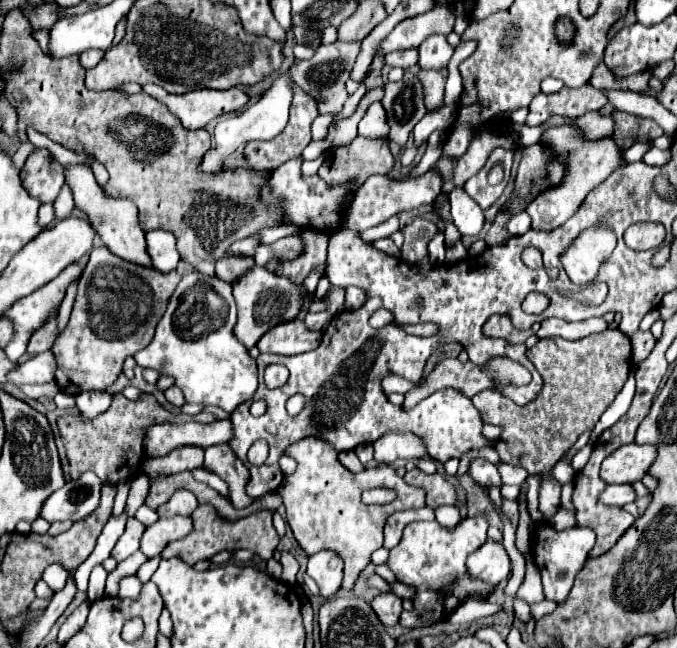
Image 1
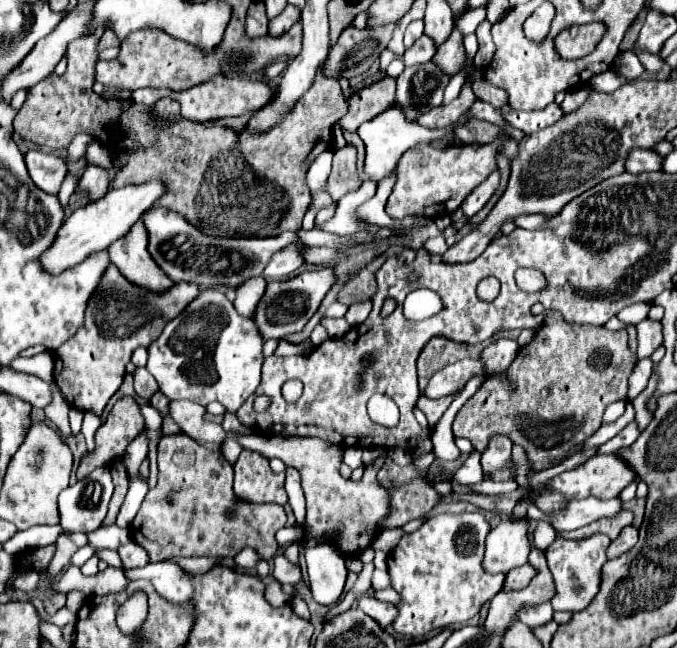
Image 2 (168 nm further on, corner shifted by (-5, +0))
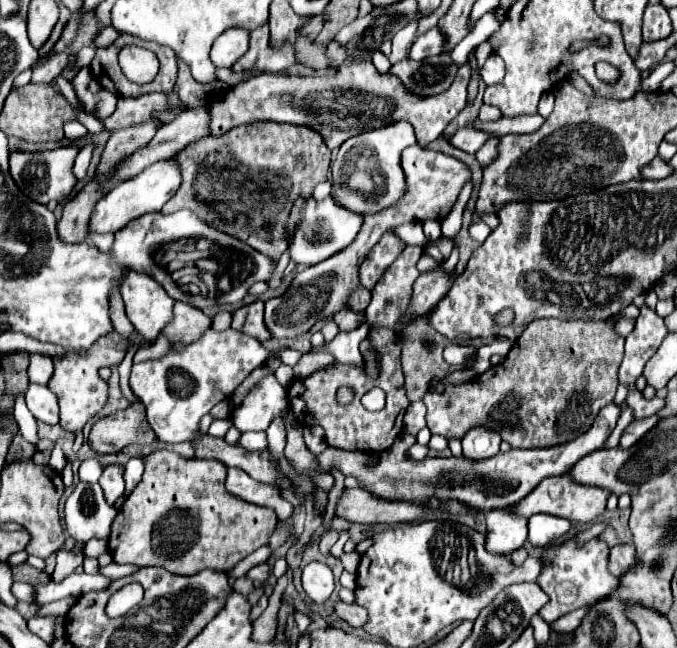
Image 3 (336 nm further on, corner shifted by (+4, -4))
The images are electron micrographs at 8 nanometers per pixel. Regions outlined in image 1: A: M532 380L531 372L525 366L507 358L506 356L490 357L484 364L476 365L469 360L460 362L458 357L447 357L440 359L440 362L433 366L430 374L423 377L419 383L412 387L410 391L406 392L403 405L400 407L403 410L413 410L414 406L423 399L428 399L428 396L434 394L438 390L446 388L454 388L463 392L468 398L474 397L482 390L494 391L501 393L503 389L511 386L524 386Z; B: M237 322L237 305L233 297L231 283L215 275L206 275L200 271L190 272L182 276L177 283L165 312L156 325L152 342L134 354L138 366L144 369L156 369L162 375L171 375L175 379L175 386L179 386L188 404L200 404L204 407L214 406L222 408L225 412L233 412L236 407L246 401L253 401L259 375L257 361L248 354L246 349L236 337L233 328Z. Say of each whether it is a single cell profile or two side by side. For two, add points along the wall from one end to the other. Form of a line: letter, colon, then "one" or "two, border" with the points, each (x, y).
A: one
B: one

